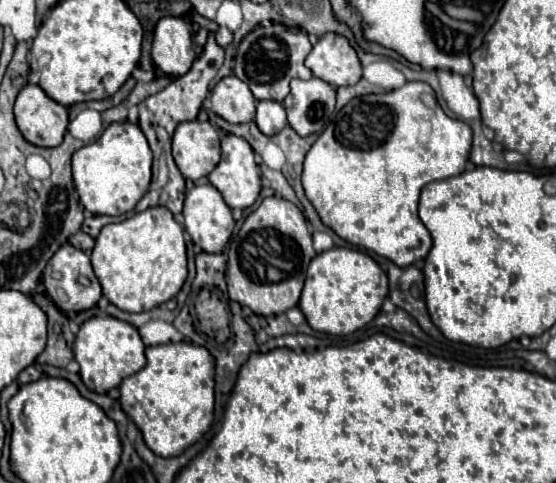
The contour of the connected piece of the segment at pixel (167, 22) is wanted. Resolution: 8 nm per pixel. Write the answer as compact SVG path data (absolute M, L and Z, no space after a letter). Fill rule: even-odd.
M162 17L154 29L152 59L166 75L184 75L196 59L192 25L182 17Z

